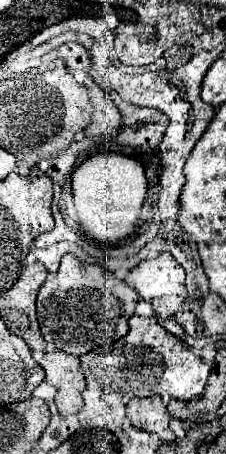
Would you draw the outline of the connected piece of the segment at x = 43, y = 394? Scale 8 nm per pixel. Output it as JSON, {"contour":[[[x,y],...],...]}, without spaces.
{"contour":[[[42,382],[34,389],[34,396],[38,396],[38,398],[44,398],[44,400],[46,400],[46,404],[54,402],[55,395],[56,389],[47,382]]]}

